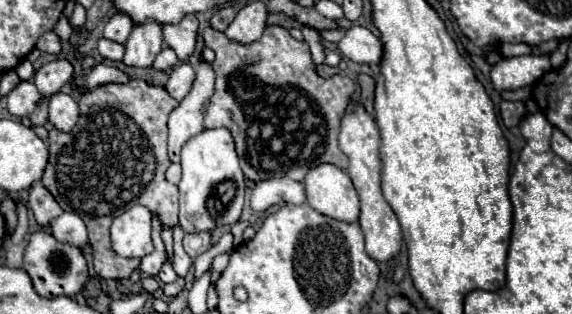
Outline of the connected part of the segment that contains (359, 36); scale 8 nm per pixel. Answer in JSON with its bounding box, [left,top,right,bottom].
[338,27,382,63]

